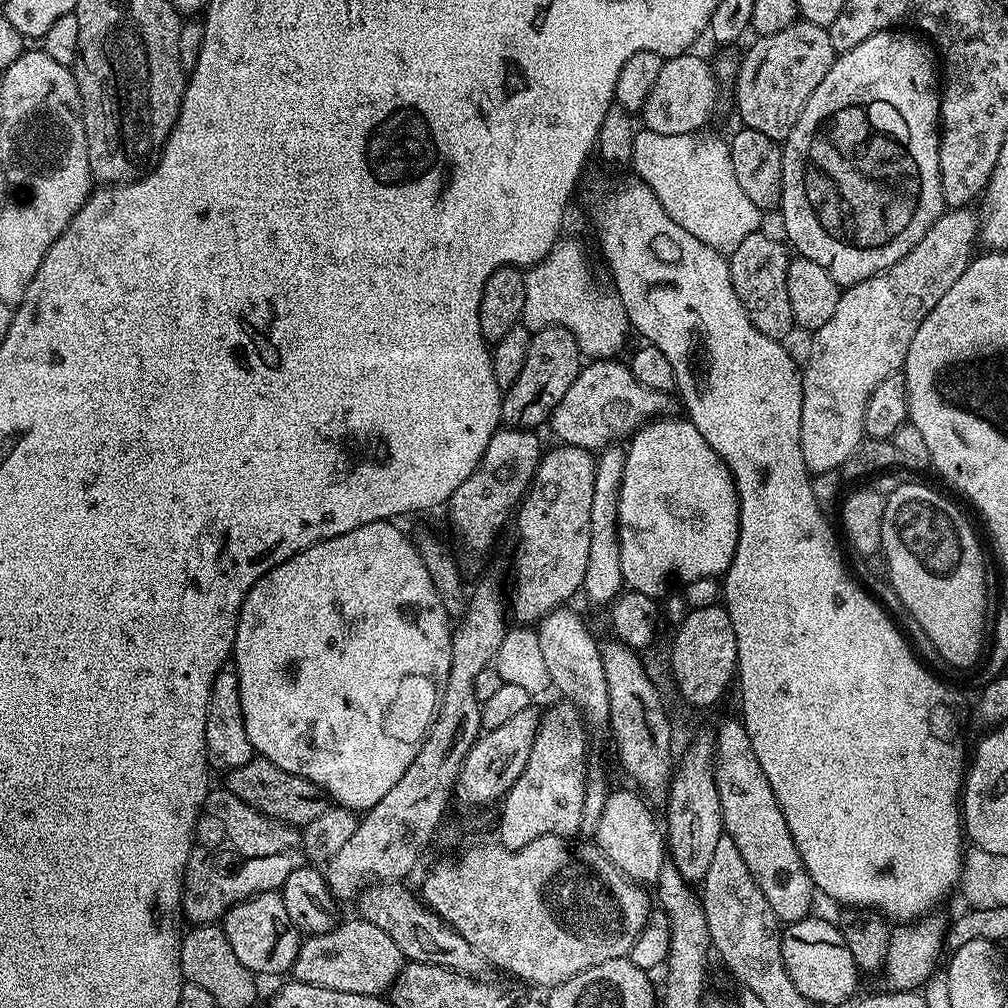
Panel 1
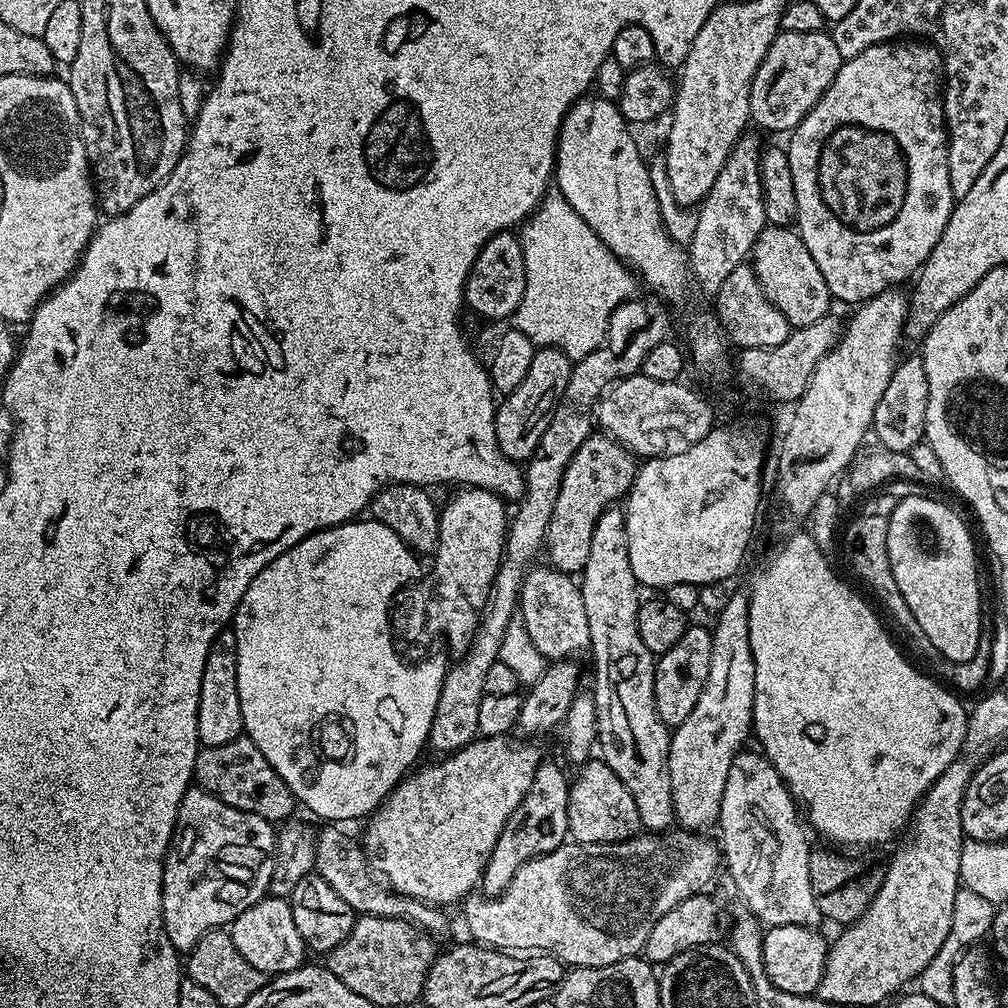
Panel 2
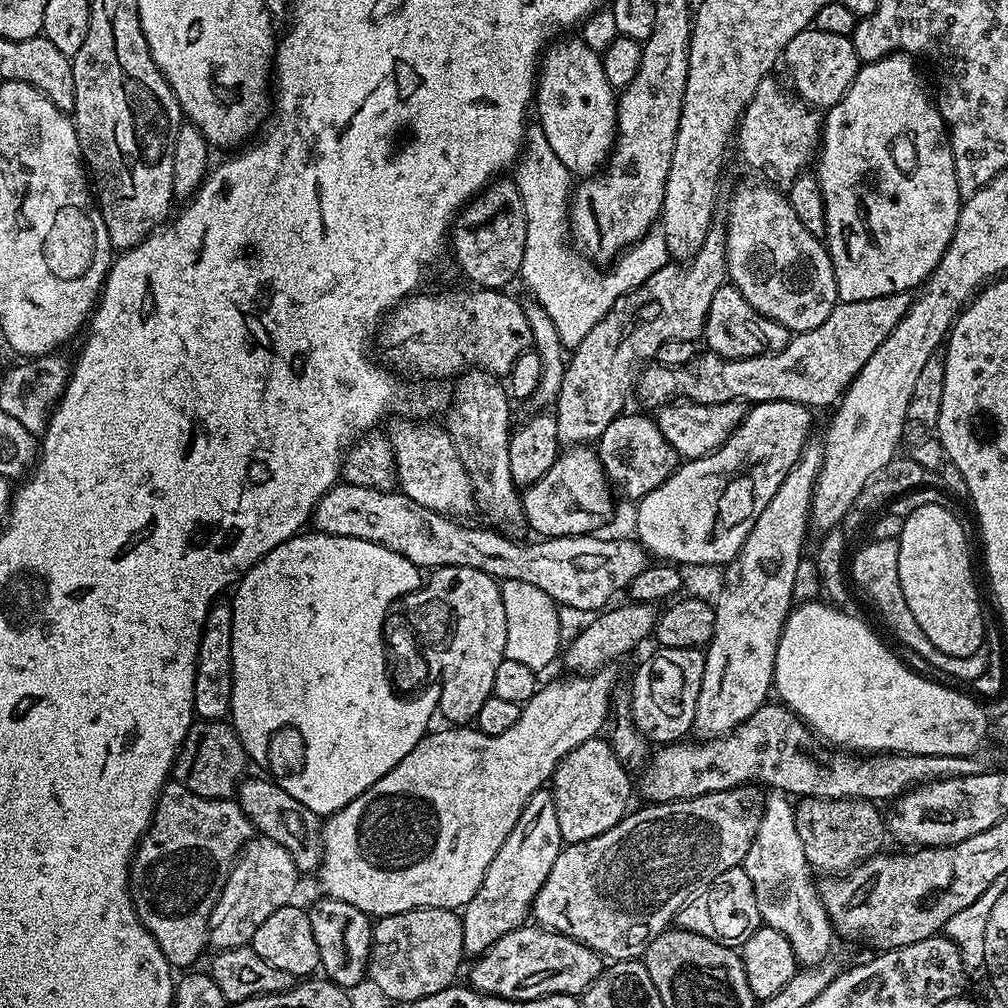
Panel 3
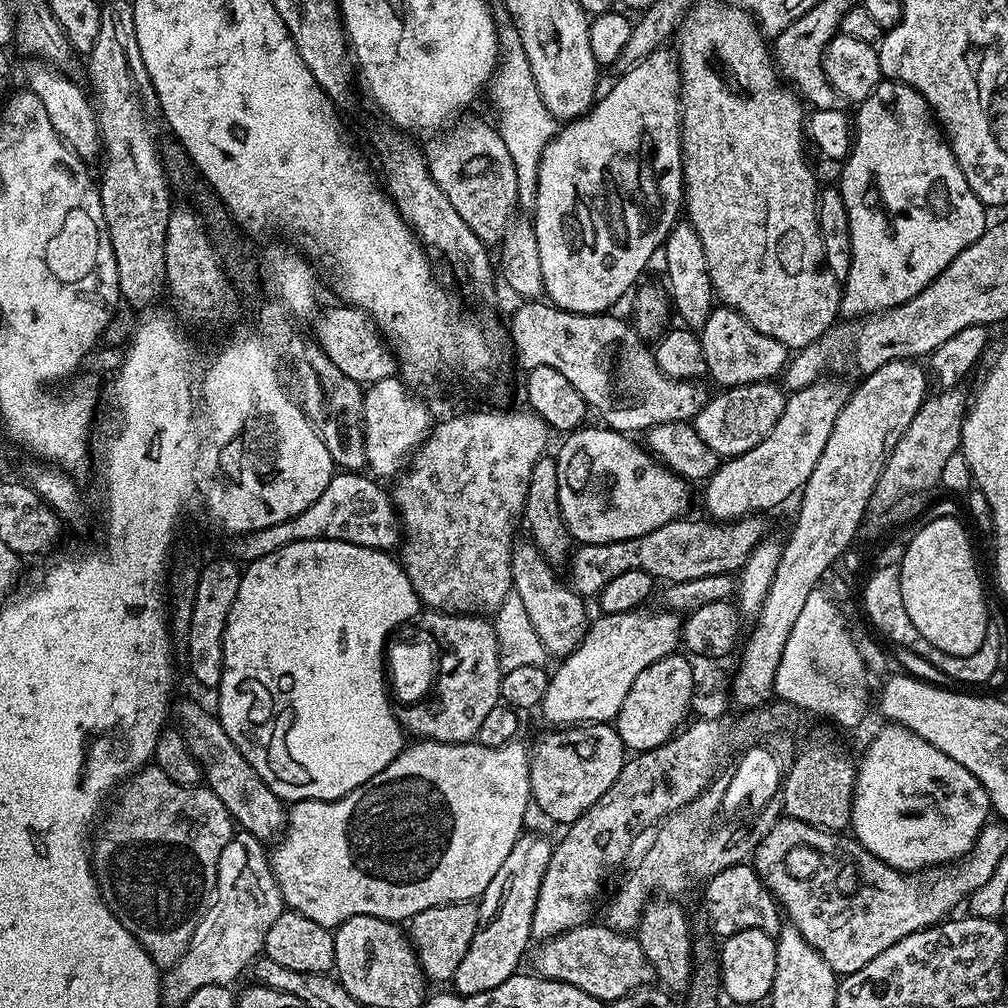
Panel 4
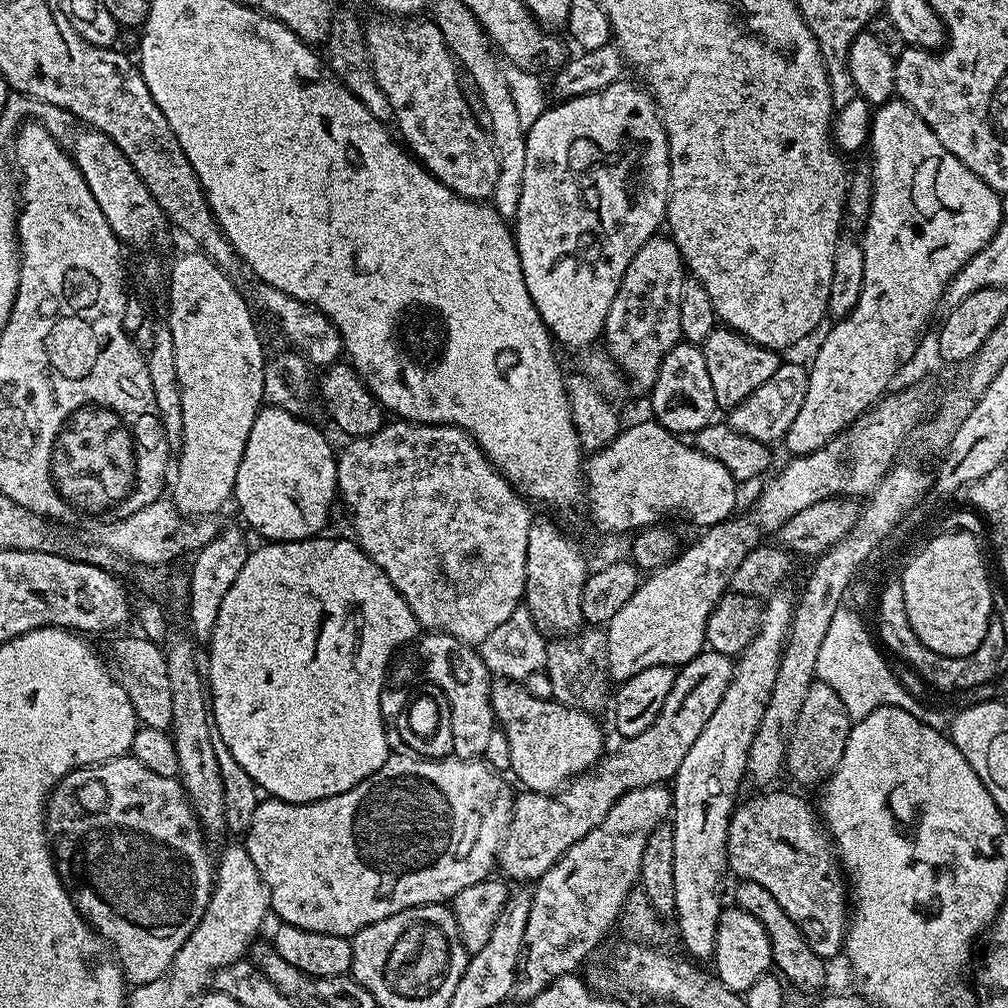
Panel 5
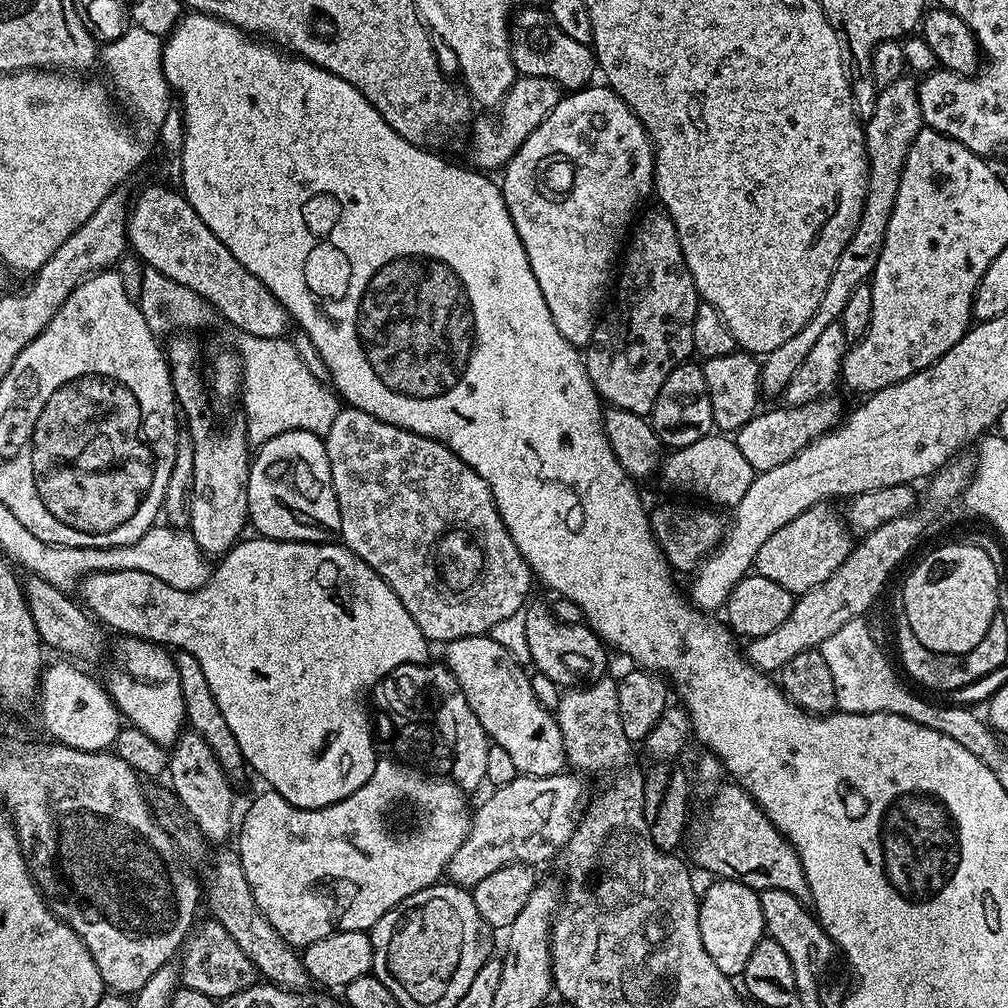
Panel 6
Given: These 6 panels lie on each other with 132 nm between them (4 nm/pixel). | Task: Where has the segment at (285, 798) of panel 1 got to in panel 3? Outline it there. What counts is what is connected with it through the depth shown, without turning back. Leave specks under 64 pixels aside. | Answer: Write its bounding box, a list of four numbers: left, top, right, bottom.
[171,719,250,800]

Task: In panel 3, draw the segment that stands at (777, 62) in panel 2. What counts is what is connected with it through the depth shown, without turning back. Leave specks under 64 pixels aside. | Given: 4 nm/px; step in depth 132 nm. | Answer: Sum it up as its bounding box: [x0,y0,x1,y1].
[782,26,862,110]

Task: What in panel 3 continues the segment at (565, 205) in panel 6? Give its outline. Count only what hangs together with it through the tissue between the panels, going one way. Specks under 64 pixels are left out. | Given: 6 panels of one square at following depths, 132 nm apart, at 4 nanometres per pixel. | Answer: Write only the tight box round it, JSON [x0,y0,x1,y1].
[571,39,686,266]

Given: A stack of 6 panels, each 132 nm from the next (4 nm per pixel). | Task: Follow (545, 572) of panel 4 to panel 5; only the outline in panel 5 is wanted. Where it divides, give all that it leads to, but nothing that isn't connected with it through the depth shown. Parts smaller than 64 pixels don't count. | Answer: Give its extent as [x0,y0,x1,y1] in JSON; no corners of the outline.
[546,626,610,713]

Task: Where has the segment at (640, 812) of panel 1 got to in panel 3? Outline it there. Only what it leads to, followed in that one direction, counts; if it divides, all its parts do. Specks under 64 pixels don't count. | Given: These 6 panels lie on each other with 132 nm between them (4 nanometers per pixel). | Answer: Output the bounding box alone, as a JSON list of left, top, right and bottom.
[550,738,634,844]

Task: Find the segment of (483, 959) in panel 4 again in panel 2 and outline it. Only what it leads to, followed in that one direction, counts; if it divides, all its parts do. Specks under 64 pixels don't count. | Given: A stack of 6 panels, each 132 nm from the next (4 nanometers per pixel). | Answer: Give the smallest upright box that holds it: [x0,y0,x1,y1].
[482,763,570,898]

